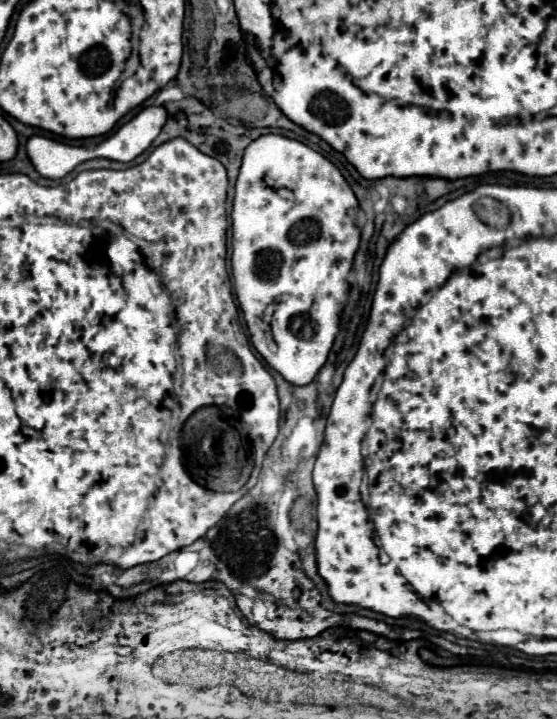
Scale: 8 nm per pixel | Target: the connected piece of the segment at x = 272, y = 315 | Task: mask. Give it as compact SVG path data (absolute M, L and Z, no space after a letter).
M262 135L258 139L254 139L246 147L242 167L240 167L240 175L238 175L238 181L236 181L236 197L234 197L234 209L232 209L232 275L234 275L234 291L236 291L236 297L238 297L238 305L242 313L244 313L244 320L252 346L258 349L258 353L266 359L266 363L272 369L276 369L292 385L308 385L316 377L320 367L326 363L328 351L330 351L330 347L334 343L334 337L338 333L340 313L342 313L342 307L346 303L348 289L350 289L346 277L348 277L348 273L352 269L352 259L354 259L354 253L356 253L358 243L360 243L360 229L358 229L356 219L354 219L356 207L358 207L358 201L356 201L350 185L342 177L342 173L326 157L322 157L316 151L312 151L304 143L294 141L294 139L286 139L282 135Z

